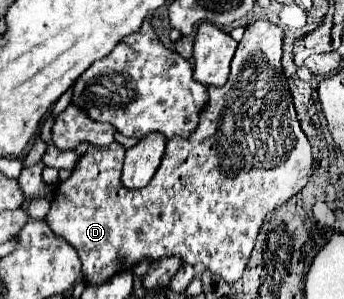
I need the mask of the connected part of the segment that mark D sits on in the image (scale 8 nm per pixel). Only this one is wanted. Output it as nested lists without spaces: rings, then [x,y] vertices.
[[[254,21],[246,27],[244,31],[244,37],[242,41],[238,43],[238,49],[236,49],[236,55],[232,59],[232,71],[230,71],[230,77],[228,77],[228,83],[220,89],[208,89],[208,95],[210,95],[210,101],[208,105],[204,107],[204,113],[200,117],[200,125],[196,129],[196,133],[192,133],[192,139],[178,139],[174,137],[168,145],[166,145],[166,153],[162,157],[162,165],[158,167],[156,175],[152,177],[150,185],[146,185],[144,189],[124,189],[122,183],[120,183],[120,175],[122,175],[122,161],[124,161],[124,147],[120,143],[112,143],[108,149],[88,149],[82,157],[80,157],[80,163],[74,167],[70,179],[62,181],[60,187],[54,191],[54,199],[52,199],[52,207],[50,207],[50,213],[46,217],[50,229],[60,235],[62,239],[66,239],[76,251],[78,251],[78,257],[82,261],[82,275],[84,275],[84,281],[88,283],[104,283],[108,281],[112,275],[120,273],[120,271],[130,271],[134,269],[142,259],[150,257],[150,259],[162,259],[162,257],[170,257],[170,255],[180,255],[186,263],[190,265],[204,265],[208,271],[220,275],[224,281],[228,283],[234,283],[242,277],[244,269],[246,269],[246,263],[250,259],[250,253],[254,249],[254,243],[256,243],[256,235],[264,223],[264,217],[274,211],[276,207],[282,207],[288,199],[292,199],[296,193],[300,193],[300,189],[308,183],[310,175],[312,175],[312,147],[306,139],[306,135],[302,133],[300,129],[300,123],[296,119],[296,111],[294,111],[294,105],[292,105],[292,95],[290,95],[290,89],[288,89],[288,81],[282,73],[282,65],[280,65],[280,59],[282,59],[282,41],[284,41],[284,31],[270,23],[270,21]]]

